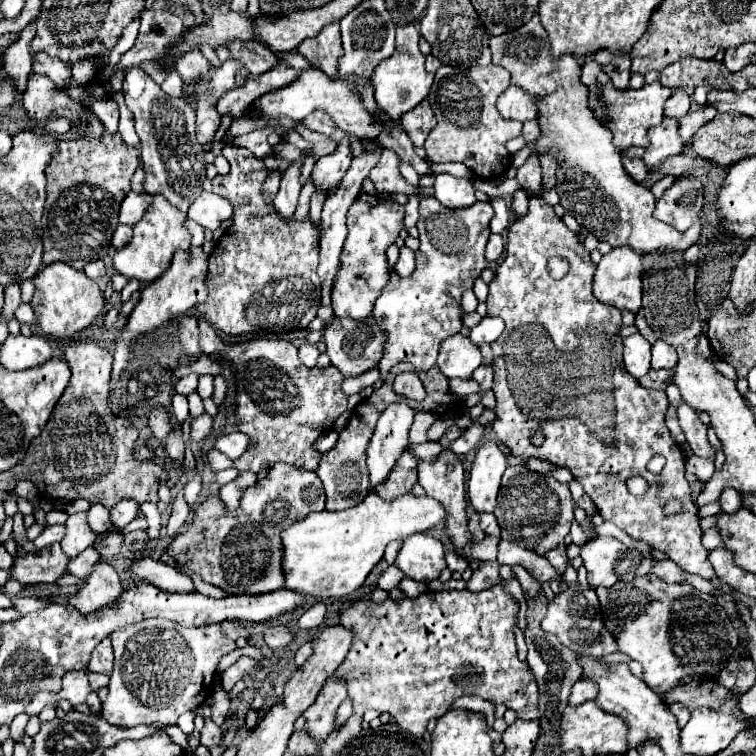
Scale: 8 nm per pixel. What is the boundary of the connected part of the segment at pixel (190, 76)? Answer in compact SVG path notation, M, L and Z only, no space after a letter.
M193 48L191 52L175 58L173 62L175 70L181 74L183 82L185 82L185 88L183 88L183 98L189 96L189 92L193 90L193 82L203 76L207 70L209 70L209 60L201 54L201 50Z

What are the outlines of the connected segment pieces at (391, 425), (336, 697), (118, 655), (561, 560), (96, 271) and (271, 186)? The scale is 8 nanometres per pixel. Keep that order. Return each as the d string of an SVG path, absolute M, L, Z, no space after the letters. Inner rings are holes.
M391 402L379 416L373 438L367 448L371 488L375 488L387 478L395 460L407 448L413 416L415 410L411 410L411 406L407 406L405 402Z
M331 676L323 690L319 692L315 704L303 714L307 718L305 728L315 742L325 740L327 734L335 728L335 712L345 698L347 698L347 680Z
M145 620L111 634L115 668L109 694L103 702L103 718L113 726L177 724L183 712L201 706L213 690L213 676L223 654L235 650L235 642L221 634L219 624L207 628L179 628L169 620ZM145 662L157 662L157 678L145 674Z
M561 544L561 546L557 546L555 550L551 550L551 552L547 552L545 554L545 558L559 570L559 572L563 572L565 570L565 566L567 566L567 556L565 556L565 546Z
M103 260L91 261L86 264L84 272L89 278L95 279L96 276L101 276L106 273L105 264Z
M271 172L271 176L265 180L263 184L263 196L267 202L271 202L279 190L279 180L281 180L281 172Z

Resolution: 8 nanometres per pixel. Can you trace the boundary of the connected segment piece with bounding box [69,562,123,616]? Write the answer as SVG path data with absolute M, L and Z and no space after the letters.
M95 564L93 572L83 578L85 584L77 588L73 596L69 596L69 604L75 606L81 614L91 614L107 604L113 604L121 594L121 580L111 564Z

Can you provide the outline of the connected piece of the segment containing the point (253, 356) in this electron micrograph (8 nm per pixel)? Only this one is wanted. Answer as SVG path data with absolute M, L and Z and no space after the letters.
M201 320L199 322L201 328L201 352L227 362L233 370L235 376L235 430L243 432L249 436L249 448L247 452L243 452L241 458L233 460L233 468L237 470L251 470L251 472L259 472L265 464L273 466L275 462L287 462L305 470L315 470L319 464L321 454L313 448L313 442L329 428L333 428L333 422L347 410L347 396L341 390L343 384L343 374L337 372L335 366L327 366L325 370L321 368L307 368L301 364L299 356L297 356L297 348L287 342L287 340L265 340L265 338L255 338L249 340L245 344L225 344L215 330Z

